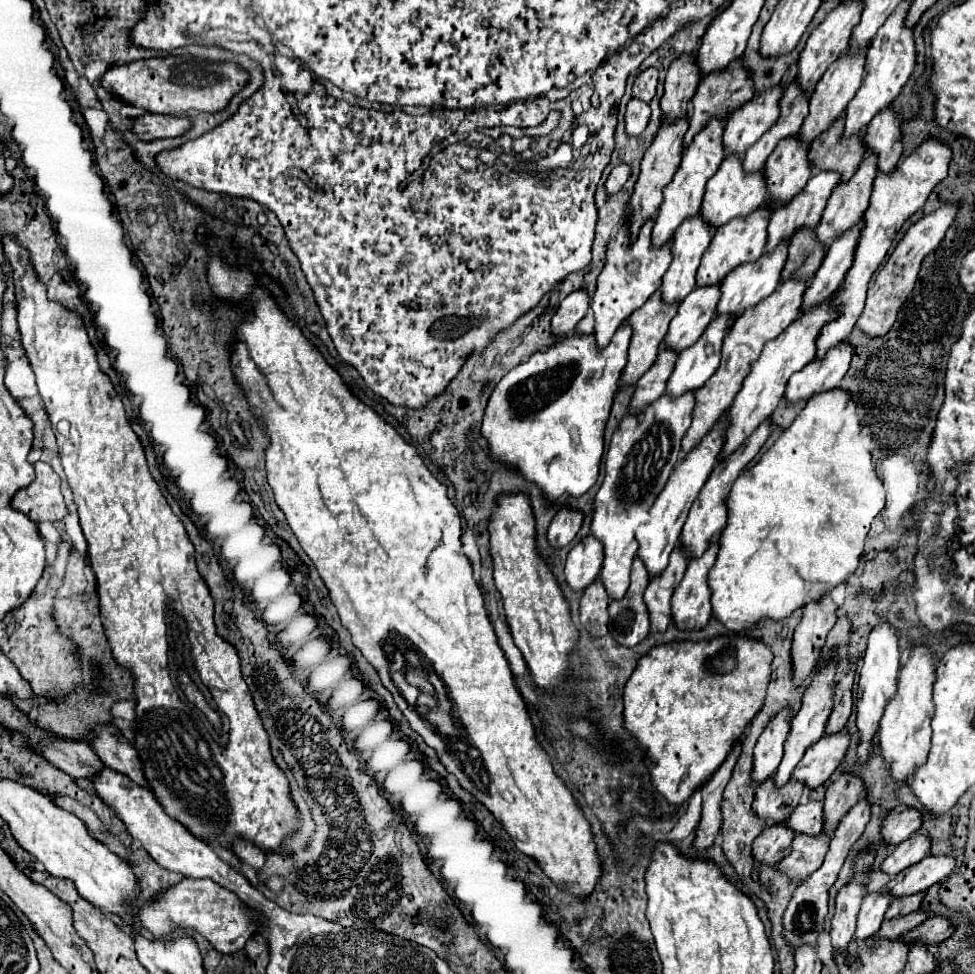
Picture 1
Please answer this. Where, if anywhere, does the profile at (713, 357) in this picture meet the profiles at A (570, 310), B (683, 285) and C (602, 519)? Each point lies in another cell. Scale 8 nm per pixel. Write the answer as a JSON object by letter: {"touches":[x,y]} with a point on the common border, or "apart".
{"A":"apart","B":"apart","C":{"touches":[678,396]}}

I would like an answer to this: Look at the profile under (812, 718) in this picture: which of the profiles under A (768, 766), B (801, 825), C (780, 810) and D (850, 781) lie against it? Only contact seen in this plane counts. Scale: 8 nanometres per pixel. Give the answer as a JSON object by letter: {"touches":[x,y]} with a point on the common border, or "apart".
{"A":{"touches":[783,746]},"B":"apart","C":{"touches":[779,787]},"D":"apart"}

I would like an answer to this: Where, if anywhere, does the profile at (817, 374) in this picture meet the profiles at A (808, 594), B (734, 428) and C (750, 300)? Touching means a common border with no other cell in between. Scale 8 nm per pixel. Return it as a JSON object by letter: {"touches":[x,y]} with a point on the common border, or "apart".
{"A":{"touches":[822,392]},"B":{"touches":[793,375]},"C":"apart"}

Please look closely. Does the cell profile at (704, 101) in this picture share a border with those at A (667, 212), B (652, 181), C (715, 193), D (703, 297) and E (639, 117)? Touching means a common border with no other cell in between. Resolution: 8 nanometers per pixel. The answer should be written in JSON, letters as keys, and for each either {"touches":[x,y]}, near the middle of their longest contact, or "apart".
{"A":{"touches":[703,129]},"B":{"touches":[684,134]},"C":"apart","D":"apart","E":"apart"}

